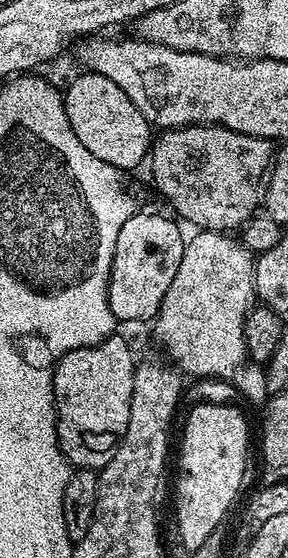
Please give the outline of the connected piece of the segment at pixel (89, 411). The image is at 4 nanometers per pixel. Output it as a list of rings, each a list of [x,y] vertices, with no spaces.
[[[120,333],[92,347],[68,351],[52,368],[52,396],[56,402],[56,432],[60,452],[73,468],[99,469],[107,465],[130,421],[137,360]]]

